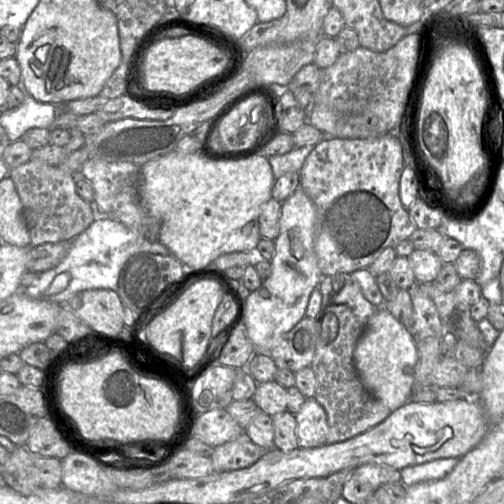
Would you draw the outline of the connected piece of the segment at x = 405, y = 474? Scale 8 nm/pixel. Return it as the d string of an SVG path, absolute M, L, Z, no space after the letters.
M440 458L400 470L401 483L406 487L446 477L457 465L459 458Z

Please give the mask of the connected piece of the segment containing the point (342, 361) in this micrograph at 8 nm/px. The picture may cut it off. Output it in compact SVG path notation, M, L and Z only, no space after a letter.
M351 274L324 275L318 288L322 302L320 312L314 318L316 347L311 363L316 375L314 398L327 414L328 435L325 444L335 444L366 432L384 421L392 411L365 388L354 365L356 344L378 308L364 297Z

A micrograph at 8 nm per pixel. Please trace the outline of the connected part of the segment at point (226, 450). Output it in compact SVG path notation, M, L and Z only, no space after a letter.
M243 432L236 439L214 447L210 457L215 471L231 471L246 468L258 461L267 449L255 444Z

